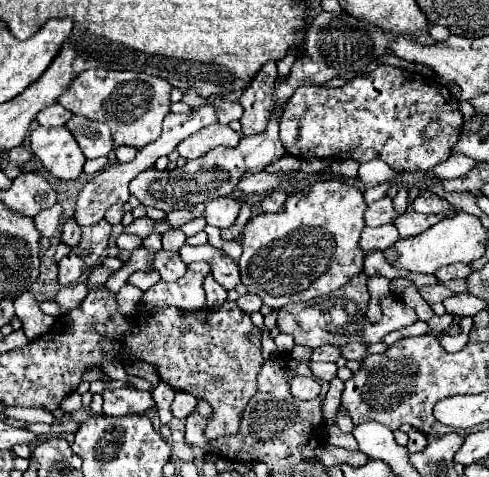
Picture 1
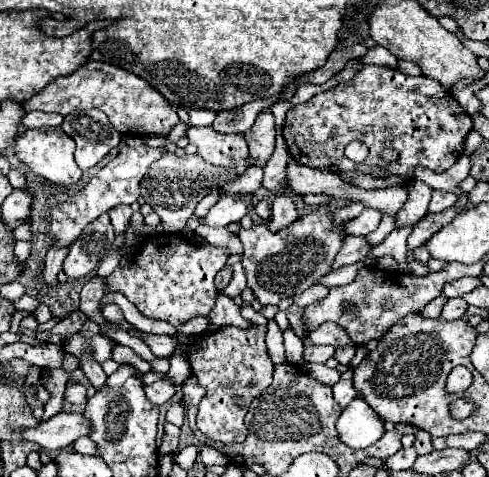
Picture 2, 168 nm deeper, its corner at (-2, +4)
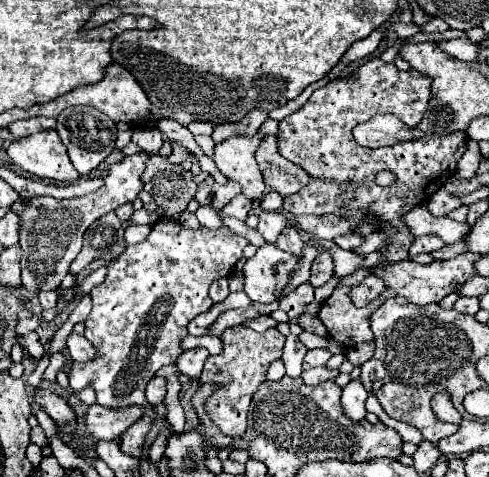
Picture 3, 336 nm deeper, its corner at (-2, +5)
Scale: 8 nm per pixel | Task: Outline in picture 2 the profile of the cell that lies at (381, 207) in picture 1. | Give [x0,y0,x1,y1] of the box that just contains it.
[345,209,381,237]

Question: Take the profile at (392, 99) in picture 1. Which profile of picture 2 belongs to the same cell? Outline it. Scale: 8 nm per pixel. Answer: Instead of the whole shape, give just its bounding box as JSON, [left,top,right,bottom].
[283,65,473,183]

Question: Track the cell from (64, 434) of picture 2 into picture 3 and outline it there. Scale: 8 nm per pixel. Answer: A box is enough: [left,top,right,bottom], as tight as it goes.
[85,404,141,440]

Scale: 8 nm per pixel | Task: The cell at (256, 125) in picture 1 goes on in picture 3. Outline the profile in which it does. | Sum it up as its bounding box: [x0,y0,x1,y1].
[255,136,313,196]

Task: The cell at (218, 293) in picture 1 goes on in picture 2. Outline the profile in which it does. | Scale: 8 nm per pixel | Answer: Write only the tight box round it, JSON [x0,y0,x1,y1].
[209,293,253,329]

